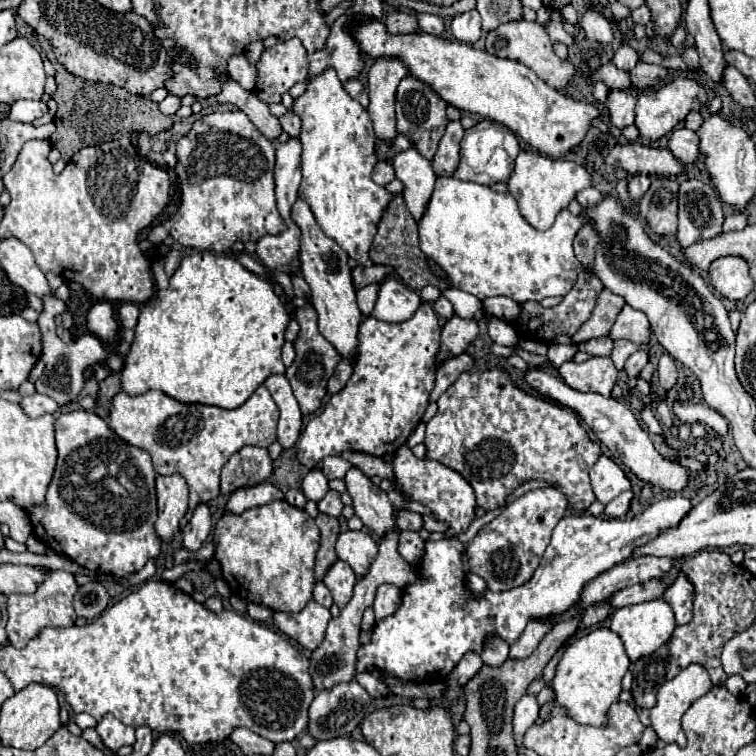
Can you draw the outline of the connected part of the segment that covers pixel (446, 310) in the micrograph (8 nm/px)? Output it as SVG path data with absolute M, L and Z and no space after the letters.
M443 295L433 303L433 309L435 309L435 311L437 311L437 315L439 315L439 317L443 317L443 319L451 319L451 317L455 315L451 301L449 301L449 299L445 299Z

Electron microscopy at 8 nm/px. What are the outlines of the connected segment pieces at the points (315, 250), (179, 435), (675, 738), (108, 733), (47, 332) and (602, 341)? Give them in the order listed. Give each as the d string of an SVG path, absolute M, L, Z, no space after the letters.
M297 199L293 203L291 215L303 233L301 251L299 251L301 275L311 287L311 303L319 315L319 331L325 339L329 339L329 343L337 347L337 351L343 357L351 359L357 351L357 327L361 323L361 311L355 303L355 287L351 281L351 269L347 265L349 257L331 237L327 237L321 231L309 205L303 199Z
M265 385L257 387L255 393L237 409L181 403L163 391L147 391L135 397L121 391L113 399L109 427L127 443L149 451L159 475L173 475L173 471L177 471L187 479L191 507L180 521L179 527L183 529L197 503L211 501L219 495L219 475L233 453L245 445L269 447L275 441L277 419L279 409Z
M689 665L677 677L665 681L661 685L661 689L657 691L657 703L651 709L651 725L657 731L659 739L663 739L665 743L677 743L679 747L685 747L687 739L685 739L685 733L681 729L681 717L691 707L691 703L697 701L701 695L705 695L705 691L709 691L711 687L713 687L713 683L711 683L709 673L703 665Z
M111 713L105 715L103 721L99 721L97 733L101 735L103 743L109 749L113 749L113 751L121 749L123 745L133 745L135 743L135 729L129 727L129 725L125 725L125 723L121 723Z
M45 297L43 299L43 313L39 315L39 331L43 337L43 351L41 351L41 359L45 361L45 371L43 375L35 381L35 389L37 393L49 395L51 399L55 399L59 405L67 405L71 403L75 397L79 397L79 393L85 387L85 375L83 371L93 365L93 363L105 363L109 359L109 369L113 373L121 371L123 367L123 357L115 351L105 351L105 345L99 339L87 339L87 355L83 355L83 345L67 345L63 343L57 333L55 333L55 321L53 317L60 315L66 310L66 304L61 299L55 297Z
M609 336L593 338L578 344L579 351L591 356L610 356L613 351L613 339Z

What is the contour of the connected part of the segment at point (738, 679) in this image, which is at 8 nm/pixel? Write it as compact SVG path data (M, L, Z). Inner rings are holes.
M731 675L731 677L727 679L725 687L727 687L733 695L743 695L743 691L745 691L747 683L743 681L743 677L741 677L741 675Z

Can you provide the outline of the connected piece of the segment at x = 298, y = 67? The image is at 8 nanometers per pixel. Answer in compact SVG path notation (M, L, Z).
M297 37L287 39L263 51L257 71L259 79L255 95L265 103L279 103L283 93L287 93L297 81L309 77L307 51Z

